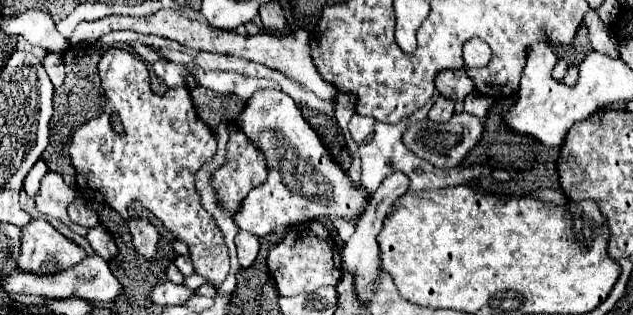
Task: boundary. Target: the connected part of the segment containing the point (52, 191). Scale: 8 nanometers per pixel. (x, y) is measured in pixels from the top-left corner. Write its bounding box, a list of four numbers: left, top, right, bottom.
[35,171,89,235]

